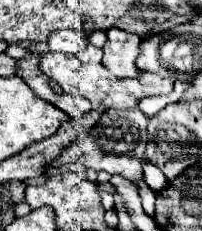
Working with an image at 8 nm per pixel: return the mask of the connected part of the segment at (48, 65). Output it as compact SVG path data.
M86 45L84 51L78 51L76 55L62 55L62 53L42 53L40 55L40 69L54 77L64 93L70 95L82 95L92 101L94 107L106 105L106 109L132 109L142 97L150 95L166 95L172 91L172 79L162 79L152 73L142 73L138 79L118 79L114 77L104 65L102 65L102 49L94 45Z

